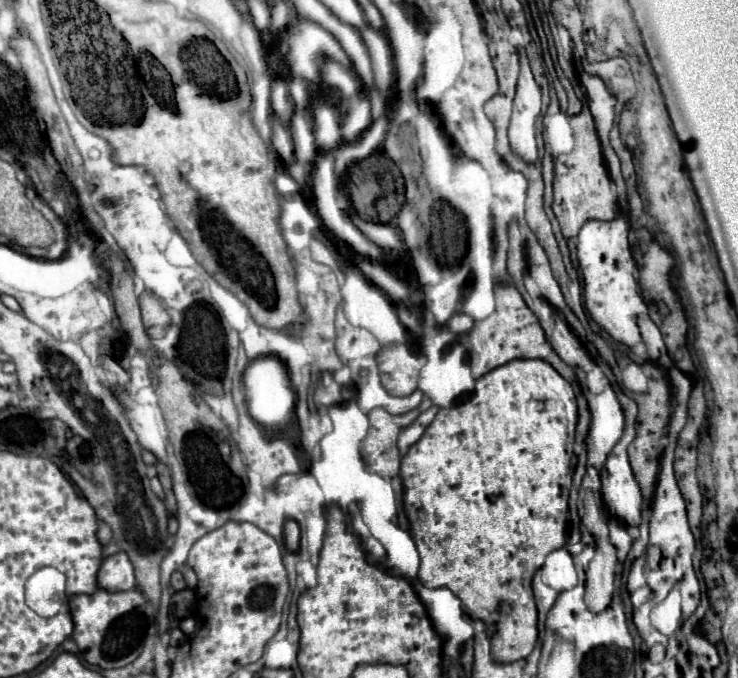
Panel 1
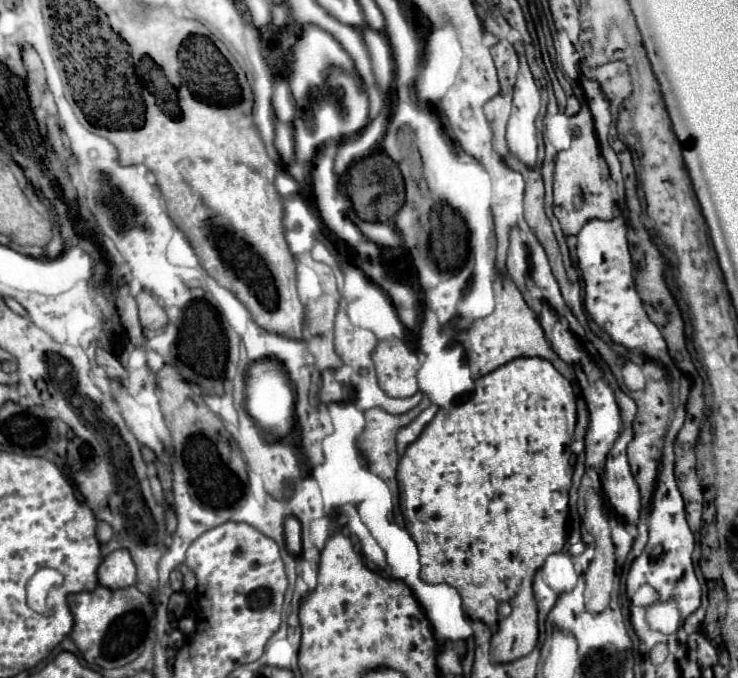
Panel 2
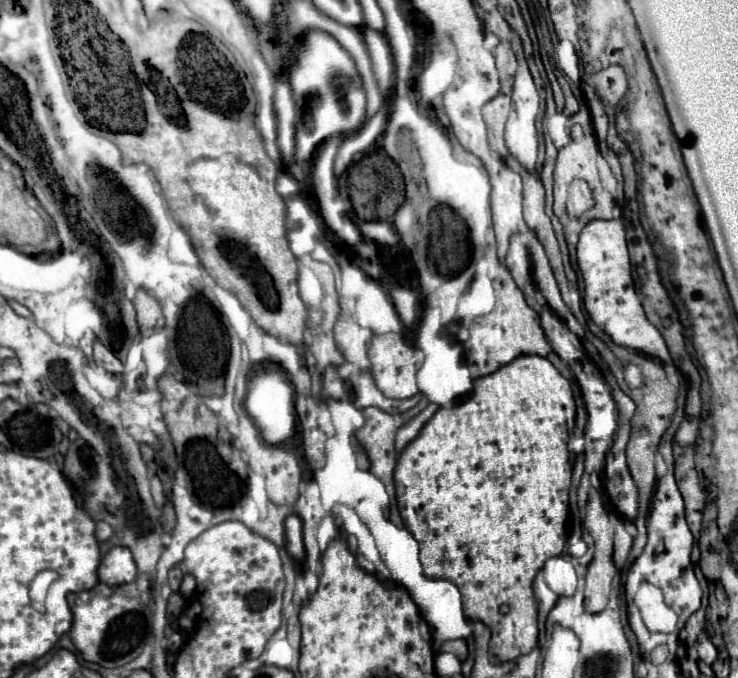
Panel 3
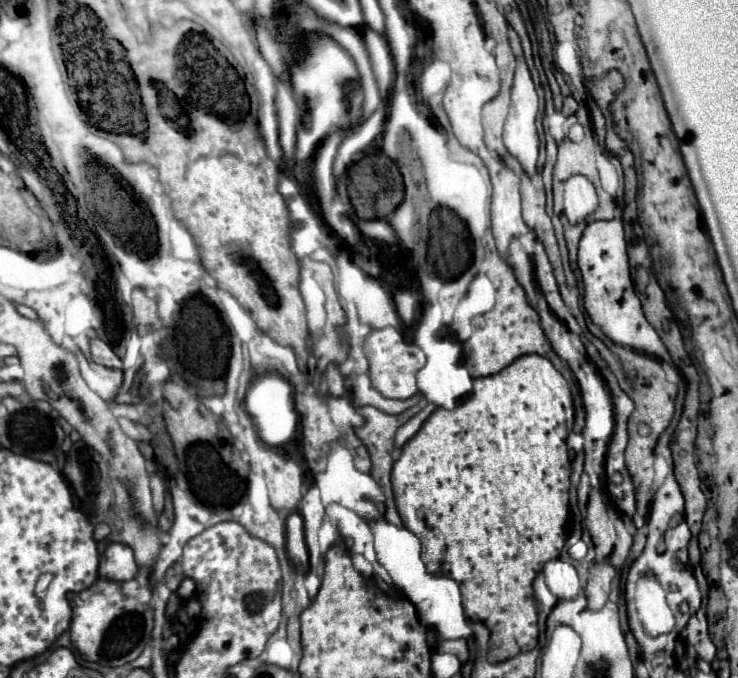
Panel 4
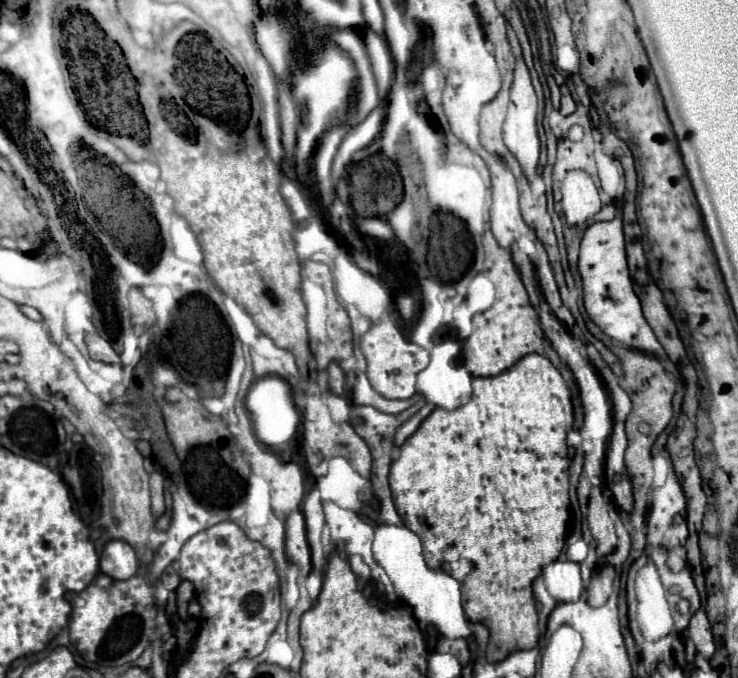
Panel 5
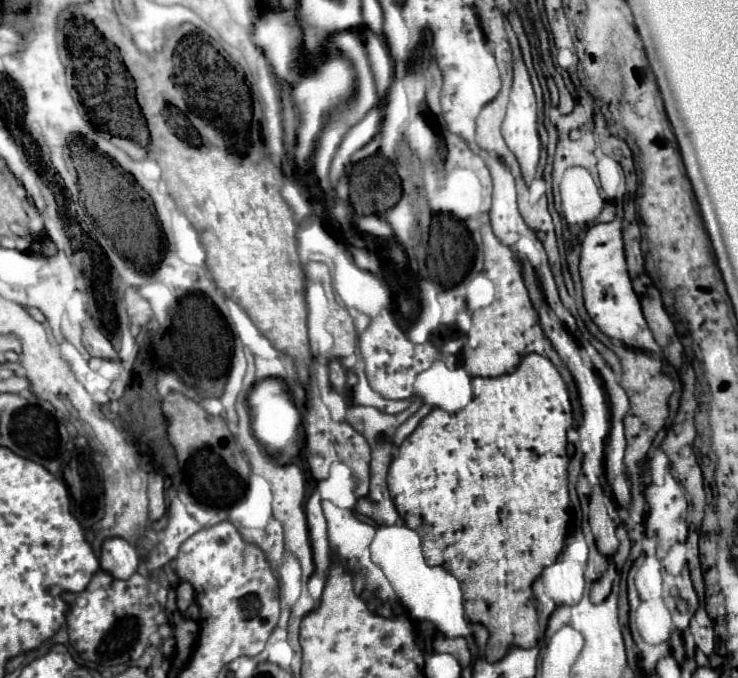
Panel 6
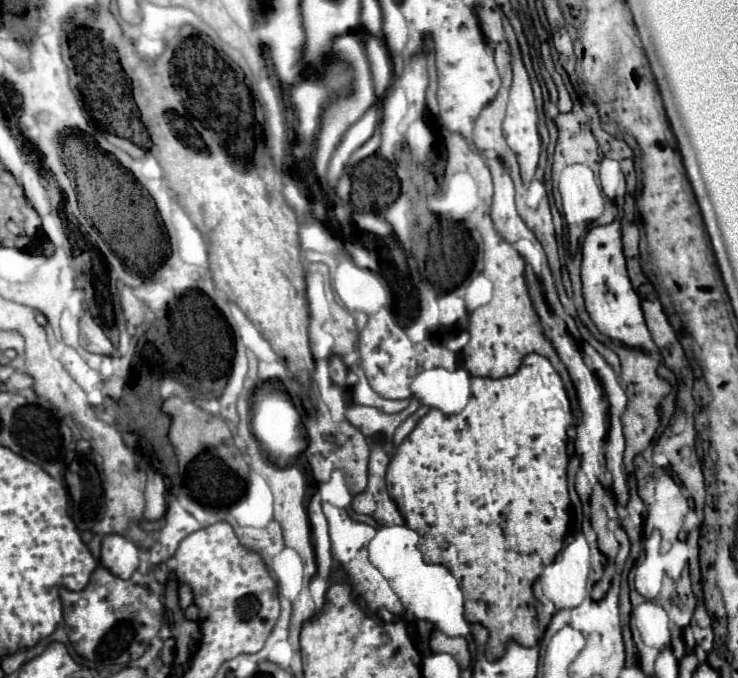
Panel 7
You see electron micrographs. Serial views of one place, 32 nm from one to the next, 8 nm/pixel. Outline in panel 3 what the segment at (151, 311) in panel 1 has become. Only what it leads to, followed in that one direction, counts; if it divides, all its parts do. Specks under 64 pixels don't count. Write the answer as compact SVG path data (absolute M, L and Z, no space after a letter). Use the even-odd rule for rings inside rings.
M138 290L138 294L134 296L134 304L136 304L136 312L138 312L138 324L142 328L154 330L164 324L164 316L160 312L158 302L154 298L150 298L144 290Z

